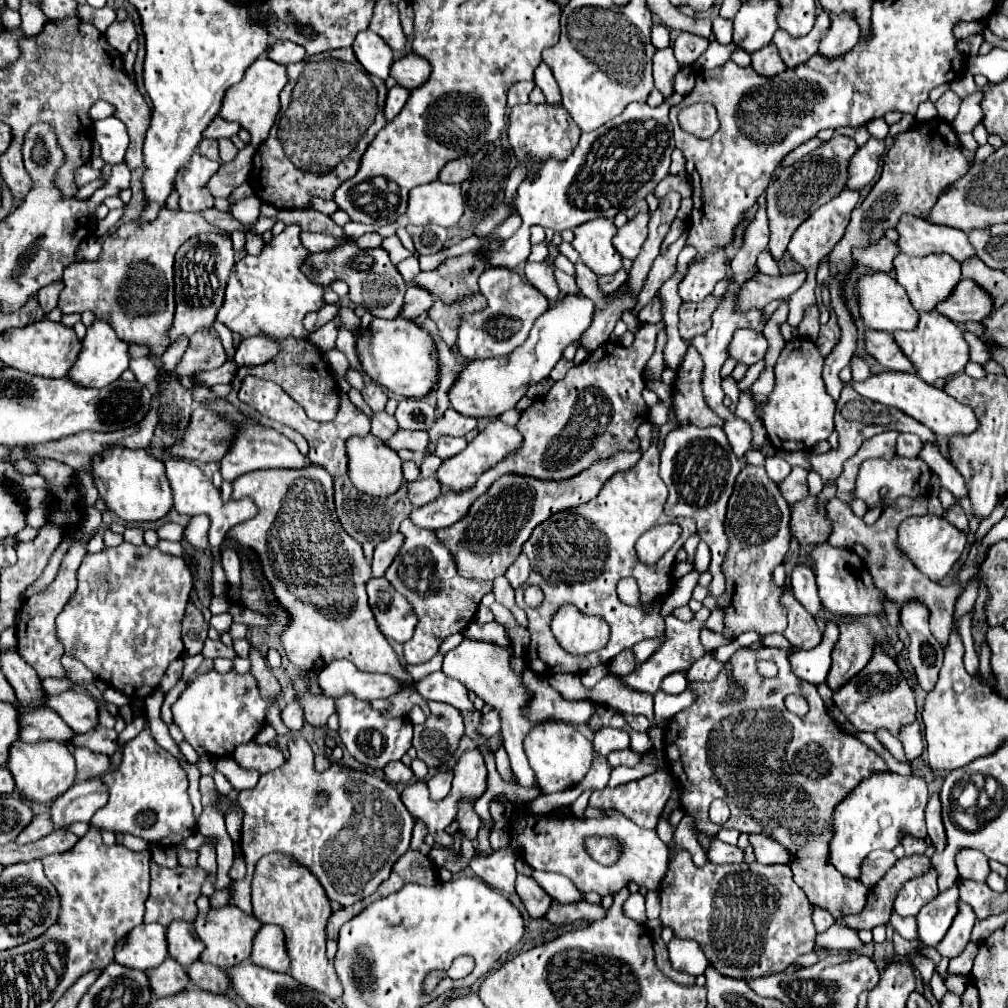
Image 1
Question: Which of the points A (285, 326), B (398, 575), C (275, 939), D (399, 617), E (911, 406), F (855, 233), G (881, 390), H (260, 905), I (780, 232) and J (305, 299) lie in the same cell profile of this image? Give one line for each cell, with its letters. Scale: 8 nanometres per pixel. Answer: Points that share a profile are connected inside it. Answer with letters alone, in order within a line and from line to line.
A J
B
C
D
E G
F
H
I

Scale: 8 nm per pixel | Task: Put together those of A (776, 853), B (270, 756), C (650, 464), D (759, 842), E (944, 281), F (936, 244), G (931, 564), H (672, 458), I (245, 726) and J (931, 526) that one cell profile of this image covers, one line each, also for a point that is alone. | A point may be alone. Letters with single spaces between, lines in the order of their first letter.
A D
B
C
E
F
G J
H
I

